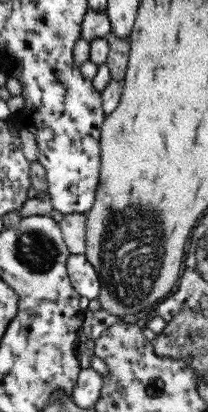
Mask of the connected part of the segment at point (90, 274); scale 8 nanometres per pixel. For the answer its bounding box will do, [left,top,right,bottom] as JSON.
[66,253,101,300]

